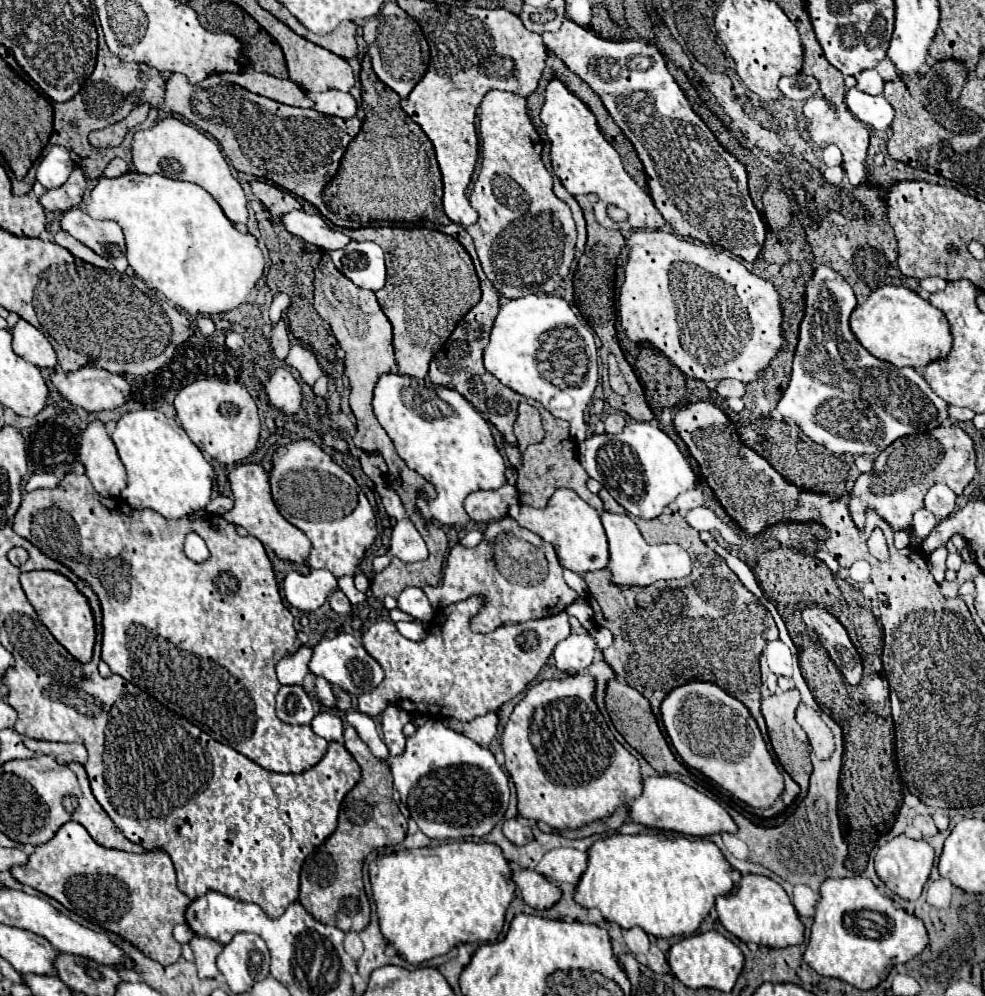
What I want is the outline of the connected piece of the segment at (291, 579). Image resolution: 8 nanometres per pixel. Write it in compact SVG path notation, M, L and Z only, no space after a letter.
M291 570L285 576L283 590L291 606L303 612L311 612L323 606L327 596L337 590L337 578L331 572L311 570L309 574L299 574Z

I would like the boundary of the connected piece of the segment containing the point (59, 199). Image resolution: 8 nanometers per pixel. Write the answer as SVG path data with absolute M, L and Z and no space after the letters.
M75 168L71 172L69 180L55 190L47 190L39 198L39 204L45 210L55 210L55 212L71 210L71 208L79 206L79 202L83 198L83 192L85 192L85 186L87 186L87 180L83 178L83 172L79 172L79 168Z

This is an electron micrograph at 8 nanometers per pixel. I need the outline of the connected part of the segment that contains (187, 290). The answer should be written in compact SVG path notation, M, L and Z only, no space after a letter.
M127 172L119 178L101 176L85 204L85 212L97 220L115 220L125 232L127 260L135 274L149 280L169 302L191 314L219 314L235 310L247 300L257 280L263 276L265 258L257 238L251 232L239 232L213 196L197 184L137 172Z

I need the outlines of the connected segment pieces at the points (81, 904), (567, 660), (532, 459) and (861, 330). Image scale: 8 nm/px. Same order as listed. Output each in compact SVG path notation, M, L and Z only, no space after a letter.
M67 822L49 842L35 846L27 866L15 866L11 874L21 884L29 884L59 900L67 910L109 932L121 934L163 966L181 958L181 944L173 938L171 930L177 922L185 922L185 910L191 898L177 888L173 862L161 848L143 854L105 848L79 822Z
M585 632L585 634L571 634L563 642L559 642L553 650L553 660L555 668L561 672L581 672L585 670L595 656L595 640Z
M527 400L529 404L533 404L539 412L541 412L541 418L543 418L543 430L545 430L545 438L543 438L543 444L531 444L527 448L527 452L523 454L523 466L517 470L519 472L519 478L517 478L517 490L519 490L519 500L523 504L529 504L529 506L535 506L535 508L543 508L549 498L553 496L553 492L557 488L571 488L573 492L577 492L579 497L583 497L591 507L595 508L599 513L603 509L603 502L597 494L589 492L587 488L587 472L581 468L581 464L577 462L577 446L575 442L571 442L569 438L569 430L567 430L567 424L563 420L557 420L555 416L551 416L541 404L535 404L535 400Z
M881 286L873 290L865 304L859 304L851 314L851 330L873 356L893 366L911 366L919 372L927 364L947 358L953 344L943 312L905 286Z

